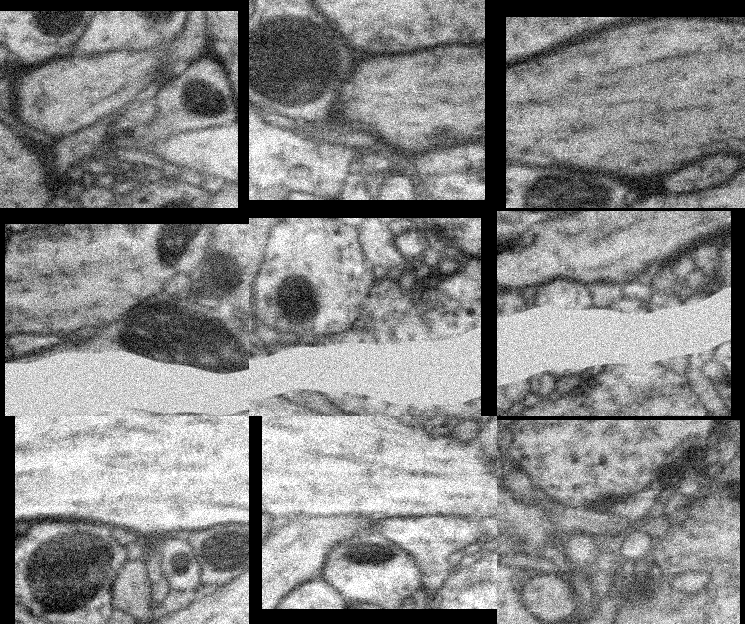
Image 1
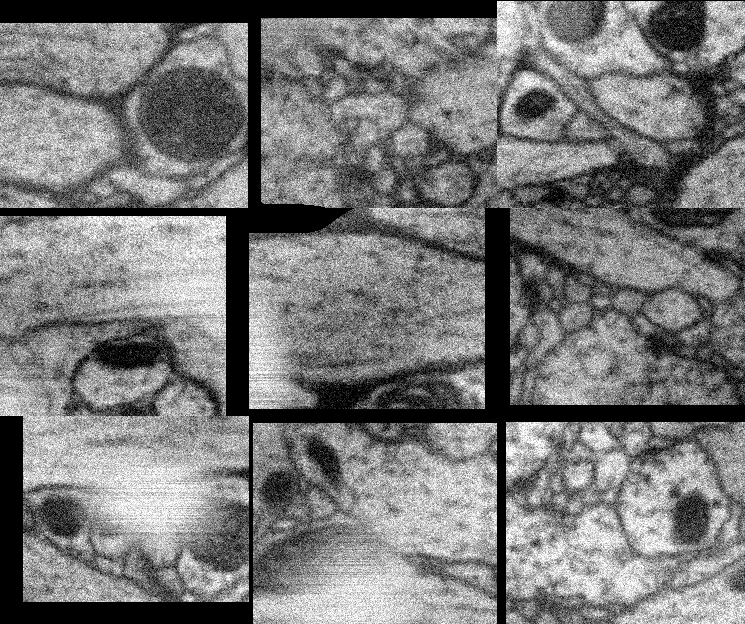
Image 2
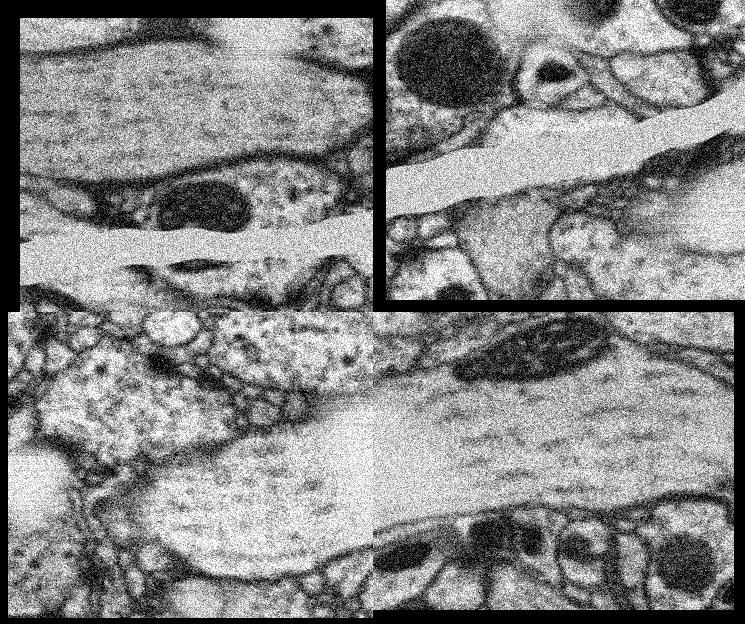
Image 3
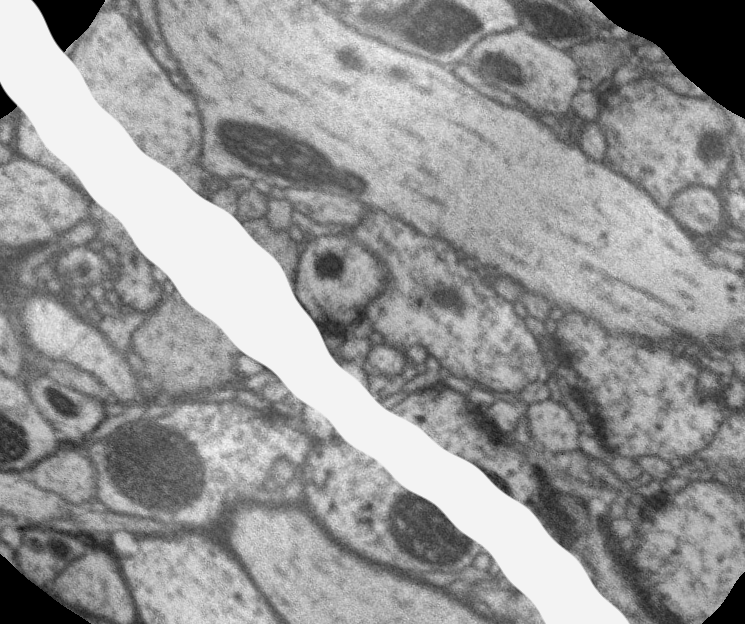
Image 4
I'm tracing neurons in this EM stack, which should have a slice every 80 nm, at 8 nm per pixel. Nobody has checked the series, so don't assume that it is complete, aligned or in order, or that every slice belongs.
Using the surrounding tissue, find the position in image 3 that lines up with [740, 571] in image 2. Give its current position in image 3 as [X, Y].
[474, 363]

